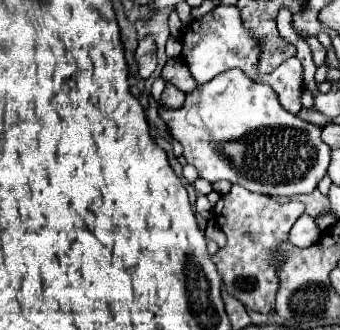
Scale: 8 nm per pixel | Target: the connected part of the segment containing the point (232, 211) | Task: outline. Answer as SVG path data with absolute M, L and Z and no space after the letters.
M232 185L230 193L222 195L214 207L214 217L226 235L226 245L212 255L212 261L222 275L226 291L258 313L274 313L274 297L278 291L276 267L272 251L288 241L288 233L298 217L304 213L304 203L288 201L278 203L272 197L246 191L240 185Z

